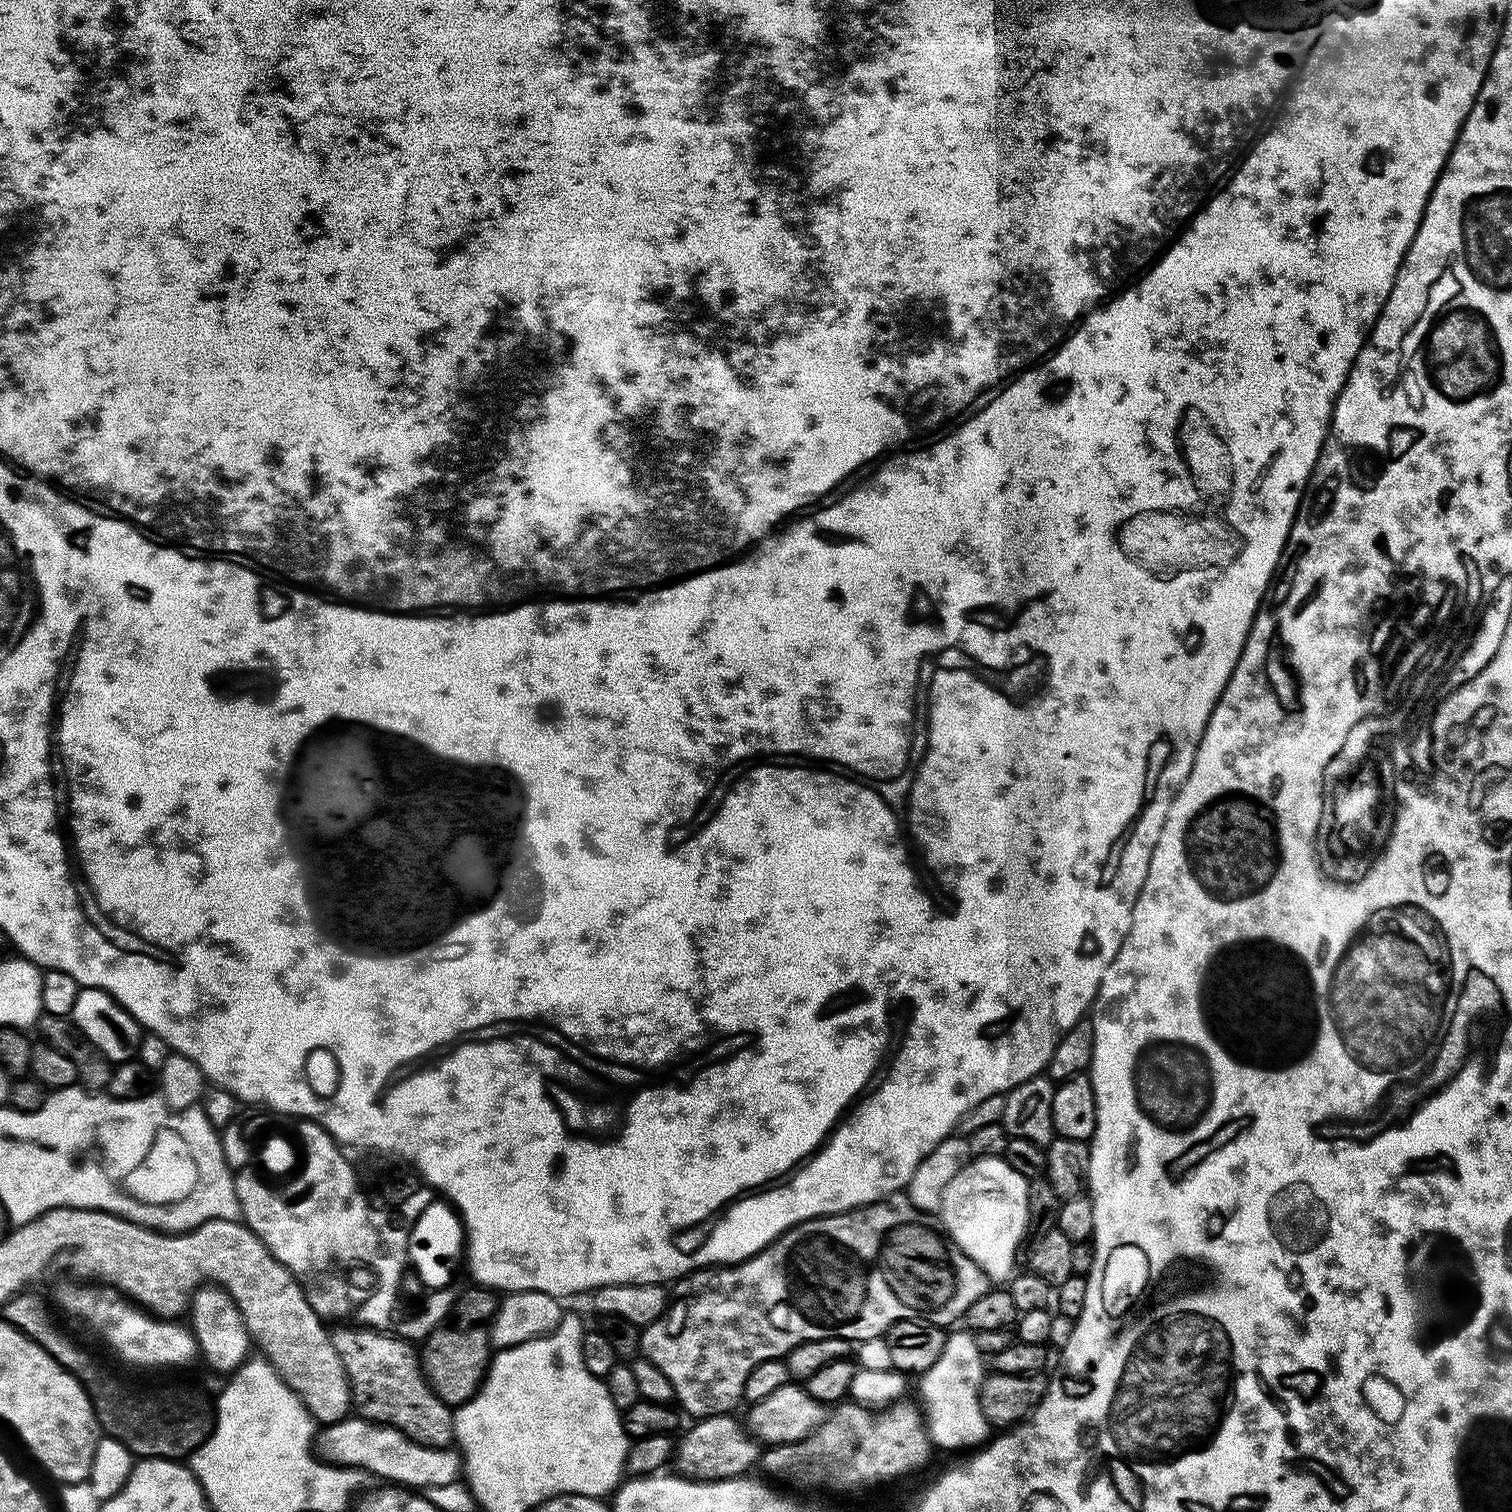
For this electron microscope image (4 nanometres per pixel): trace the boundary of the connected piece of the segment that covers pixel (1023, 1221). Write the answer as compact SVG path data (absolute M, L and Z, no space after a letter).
M981 1156L969 1159L960 1172L954 1174L954 1178L950 1178L946 1194L942 1194L939 1215L942 1217L943 1231L988 1275L989 1281L1008 1282L1014 1275L1012 1267L1016 1264L1016 1251L1024 1240L1024 1231L1027 1230L1028 1224L1030 1225L1028 1181L1028 1178L1008 1164L1004 1158Z

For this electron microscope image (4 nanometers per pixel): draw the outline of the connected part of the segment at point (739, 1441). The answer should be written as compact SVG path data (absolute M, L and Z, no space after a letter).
M735 1415L705 1416L674 1448L674 1468L679 1475L698 1481L734 1480L743 1477L752 1467L757 1467L762 1456L762 1444L743 1423L735 1420Z

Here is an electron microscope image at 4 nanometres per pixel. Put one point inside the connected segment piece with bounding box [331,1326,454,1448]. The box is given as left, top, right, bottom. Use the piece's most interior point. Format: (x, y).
(388, 1386)

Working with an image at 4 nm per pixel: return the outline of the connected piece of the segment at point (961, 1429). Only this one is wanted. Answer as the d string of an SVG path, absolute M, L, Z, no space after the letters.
M952 1331L945 1337L942 1354L934 1366L925 1371L919 1380L920 1392L928 1399L928 1412L926 1408L926 1427L931 1435L932 1443L940 1448L968 1448L964 1450L976 1450L989 1439L990 1425L986 1414L982 1412L980 1405L980 1387L986 1375L986 1369L982 1362L984 1358L976 1346L975 1335L969 1331Z

